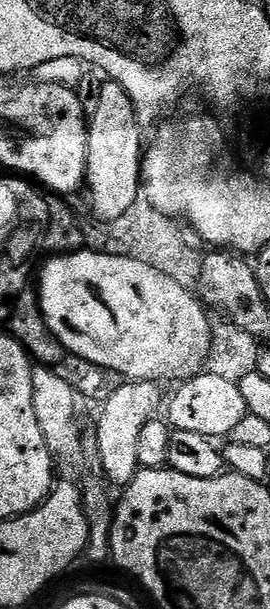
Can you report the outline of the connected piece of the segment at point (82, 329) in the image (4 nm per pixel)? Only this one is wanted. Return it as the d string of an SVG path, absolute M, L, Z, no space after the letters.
M89 248L76 250L72 254L54 256L49 260L51 262L42 270L42 287L37 287L36 293L38 303L42 305L44 320L56 336L56 340L60 340L67 355L83 358L100 368L108 368L112 372L120 372L120 376L124 380L132 382L157 382L159 384L174 382L173 384L181 384L186 379L194 378L197 374L203 373L210 356L212 318L206 315L208 313L207 307L203 305L195 291L194 295L189 290L189 285L177 283L171 276L156 271L151 265L140 264L139 261L130 259L126 255L110 255Z

